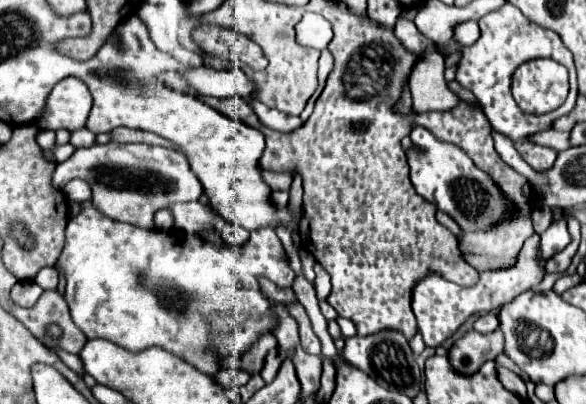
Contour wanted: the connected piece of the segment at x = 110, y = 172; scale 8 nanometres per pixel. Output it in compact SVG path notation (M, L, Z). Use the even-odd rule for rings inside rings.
M93 144L89 148L79 148L75 154L57 164L53 172L53 186L63 188L69 180L83 178L93 188L93 204L109 218L135 224L139 228L154 229L154 216L157 210L169 208L177 202L199 200L203 186L193 176L187 158L163 146L149 144Z

